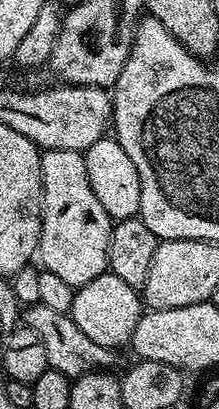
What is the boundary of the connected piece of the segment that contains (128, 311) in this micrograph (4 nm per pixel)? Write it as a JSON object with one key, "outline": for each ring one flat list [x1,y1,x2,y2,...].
{"outline":[[109,270,102,272,92,282,81,285,75,291,68,315,80,326,80,330,99,346,121,350,134,339,134,331,144,311,144,300,139,289,128,286]]}

